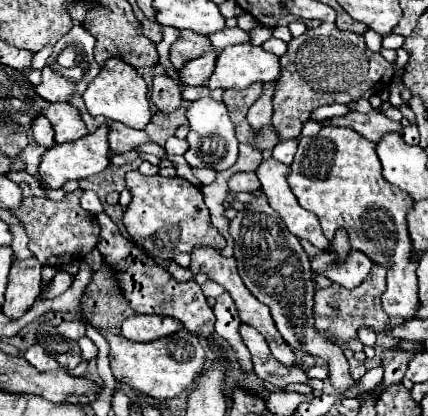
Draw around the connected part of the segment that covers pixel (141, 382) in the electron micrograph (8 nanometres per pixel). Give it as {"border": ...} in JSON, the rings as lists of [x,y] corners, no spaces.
{"border":[[[104,330],[98,332],[110,344],[110,366],[114,378],[126,382],[128,386],[150,398],[168,400],[182,394],[184,390],[190,390],[192,382],[196,380],[196,374],[200,374],[200,370],[204,368],[204,348],[198,336],[190,334],[188,330],[178,330],[168,338],[164,336],[154,342],[132,342],[122,334],[112,334]]]}

